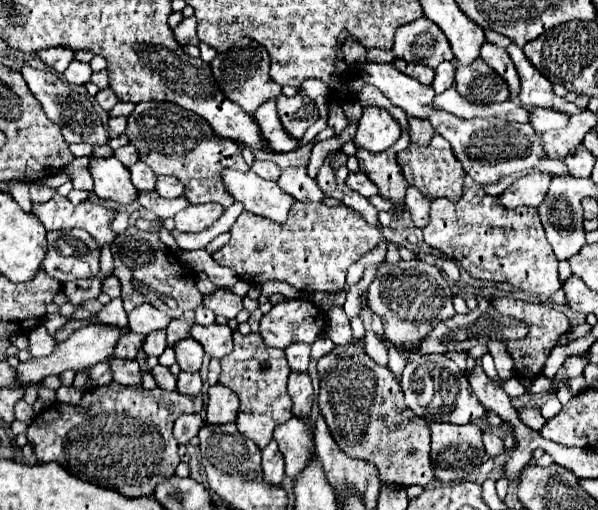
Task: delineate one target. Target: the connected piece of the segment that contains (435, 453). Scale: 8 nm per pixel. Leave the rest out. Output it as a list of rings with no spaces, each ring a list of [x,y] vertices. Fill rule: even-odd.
[[[430,424],[430,432],[432,432],[432,466],[434,466],[434,474],[440,482],[444,484],[452,484],[452,482],[460,482],[464,480],[468,474],[472,474],[484,460],[486,452],[482,446],[482,432],[476,424],[462,424],[462,426],[454,426],[454,424]]]

